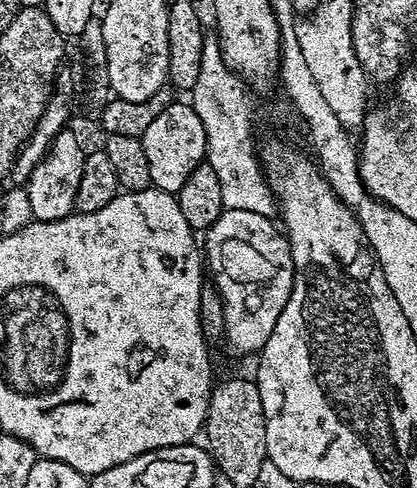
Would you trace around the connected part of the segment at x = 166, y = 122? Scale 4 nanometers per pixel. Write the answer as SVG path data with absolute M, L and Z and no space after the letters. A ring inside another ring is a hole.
M173 103L149 123L142 138L145 156L149 162L149 175L154 188L177 194L193 174L195 168L205 161L207 155L205 127L191 103Z

